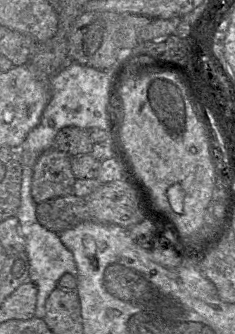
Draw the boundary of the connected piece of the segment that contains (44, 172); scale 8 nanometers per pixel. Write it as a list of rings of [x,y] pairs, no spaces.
[[[54,148],[46,150],[33,167],[32,198],[38,204],[51,198],[72,195],[75,180],[71,156]]]

